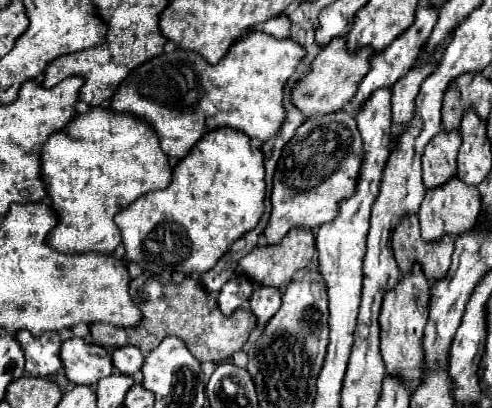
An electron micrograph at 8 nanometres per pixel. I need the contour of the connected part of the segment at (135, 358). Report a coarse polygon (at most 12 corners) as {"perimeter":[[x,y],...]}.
{"perimeter":[[119,347],[113,365],[123,375],[135,375],[145,363],[137,347]]}

